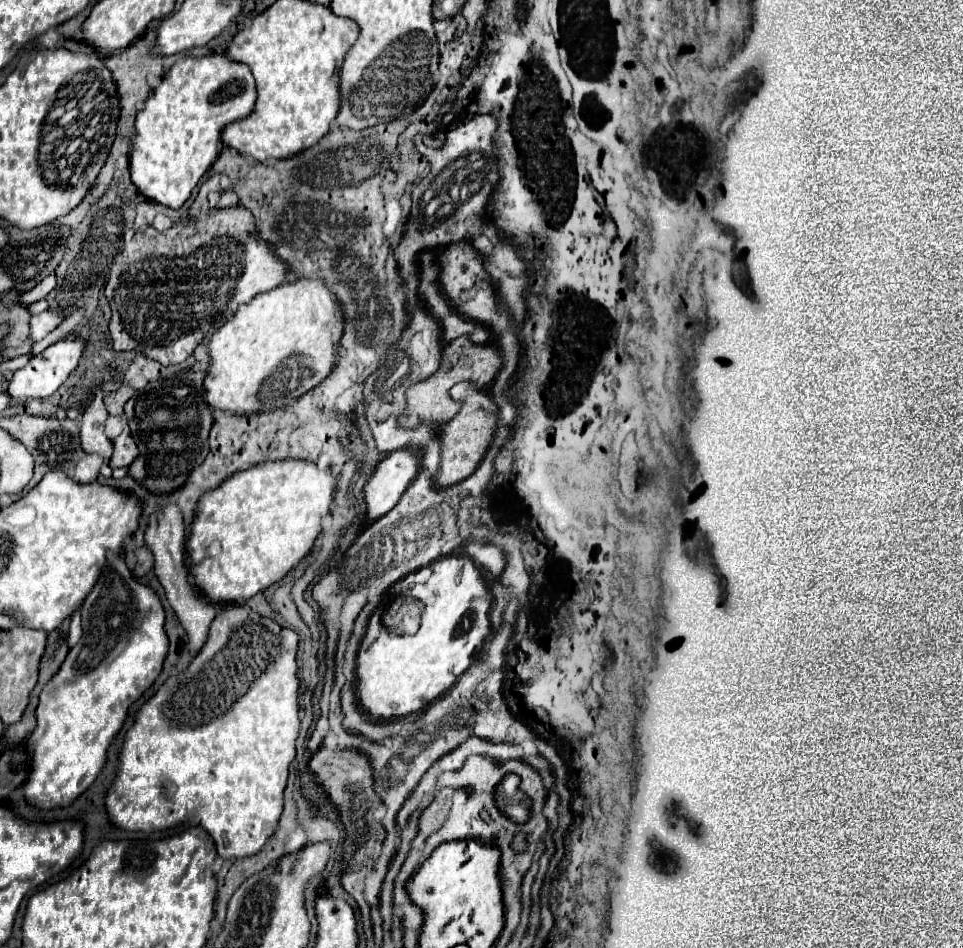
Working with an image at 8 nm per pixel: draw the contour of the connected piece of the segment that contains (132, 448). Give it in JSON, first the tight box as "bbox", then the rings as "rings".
{"bbox":[110,426,138,468],"rings":[[[126,426],[124,432],[114,440],[114,454],[110,458],[112,468],[122,468],[130,466],[138,458],[138,446],[130,436],[130,428]]]}

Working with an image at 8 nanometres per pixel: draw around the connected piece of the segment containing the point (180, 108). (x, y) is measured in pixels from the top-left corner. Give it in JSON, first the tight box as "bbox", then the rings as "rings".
{"bbox":[130,54,256,208],"rings":[[[208,54],[200,58],[184,56],[178,60],[162,82],[152,90],[144,108],[136,116],[136,140],[130,152],[130,174],[138,190],[154,202],[170,208],[180,208],[196,188],[198,180],[206,174],[220,154],[220,136],[226,124],[250,116],[256,104],[256,84],[250,68],[242,62],[230,60],[226,54]]]}

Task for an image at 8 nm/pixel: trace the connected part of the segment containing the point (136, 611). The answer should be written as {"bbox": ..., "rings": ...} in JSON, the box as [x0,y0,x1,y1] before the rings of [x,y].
{"bbox":[24,554,168,808],"rings":[[[110,554],[108,564],[102,570],[102,578],[82,604],[82,636],[78,644],[66,656],[58,676],[40,694],[36,708],[38,724],[28,738],[28,752],[32,754],[32,772],[26,782],[24,796],[30,804],[40,808],[56,808],[72,804],[102,772],[106,764],[106,752],[114,736],[124,726],[128,708],[156,682],[162,672],[168,638],[164,632],[164,608],[156,592],[140,584],[120,556]]]}

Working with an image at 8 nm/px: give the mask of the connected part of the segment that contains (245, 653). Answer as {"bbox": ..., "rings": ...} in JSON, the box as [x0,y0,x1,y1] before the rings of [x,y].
{"bbox":[106,606,300,858],"rings":[[[230,606],[222,608],[218,616],[210,624],[208,642],[204,644],[202,652],[190,662],[190,666],[180,674],[172,676],[164,682],[164,686],[140,708],[136,716],[136,724],[126,734],[122,752],[120,752],[120,768],[118,778],[108,790],[106,796],[106,808],[110,820],[124,830],[140,830],[140,832],[154,832],[154,830],[166,830],[180,822],[190,822],[206,828],[210,836],[216,842],[216,852],[220,858],[244,858],[252,856],[262,850],[266,840],[276,832],[282,810],[284,810],[284,790],[290,776],[290,762],[296,758],[296,740],[300,734],[300,706],[298,706],[298,634],[290,628],[280,626],[276,620],[266,618],[248,606]]]}

